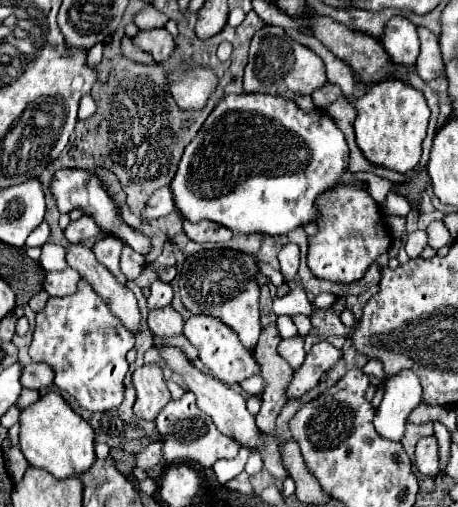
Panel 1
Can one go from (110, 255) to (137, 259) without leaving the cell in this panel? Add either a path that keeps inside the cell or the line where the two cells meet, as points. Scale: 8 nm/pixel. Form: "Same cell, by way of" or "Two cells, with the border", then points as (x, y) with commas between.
Two cells, with the border (125, 245), (120, 259), (120, 267), (122, 269), (122, 273), (124, 273), (124, 275), (126, 276), (127, 282)

